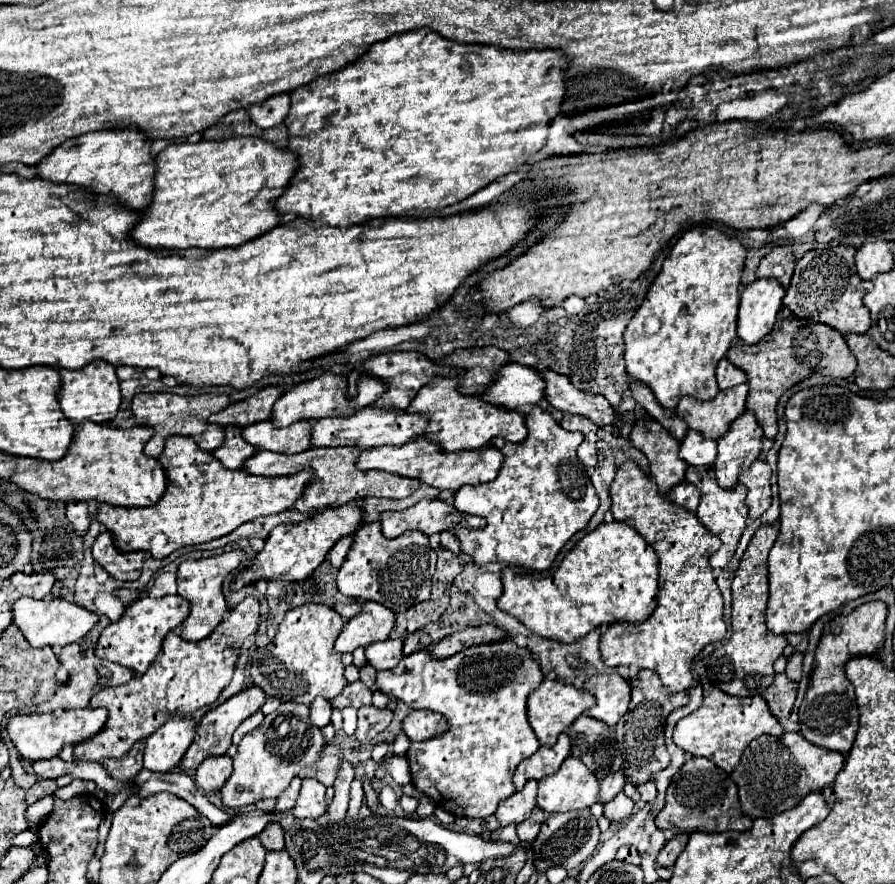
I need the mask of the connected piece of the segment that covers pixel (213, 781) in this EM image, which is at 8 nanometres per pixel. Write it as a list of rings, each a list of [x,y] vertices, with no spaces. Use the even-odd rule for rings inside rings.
[[[229,756],[219,758],[207,758],[197,770],[195,770],[195,782],[199,788],[203,788],[207,794],[213,794],[223,788],[227,778],[231,776],[233,760]]]

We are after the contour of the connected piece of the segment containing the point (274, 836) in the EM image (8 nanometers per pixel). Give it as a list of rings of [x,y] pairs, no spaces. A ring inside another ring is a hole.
[[[271,824],[271,826],[267,826],[267,830],[263,830],[261,834],[259,834],[259,840],[261,840],[261,844],[267,848],[267,850],[283,850],[285,848],[285,842],[283,842],[283,828],[279,826],[279,824]]]

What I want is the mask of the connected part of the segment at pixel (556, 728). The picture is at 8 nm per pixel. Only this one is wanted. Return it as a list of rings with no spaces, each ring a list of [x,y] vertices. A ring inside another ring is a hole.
[[[543,680],[541,686],[535,688],[527,698],[527,716],[539,742],[543,746],[553,746],[557,742],[557,736],[565,732],[571,722],[579,718],[585,710],[589,710],[593,704],[595,698],[587,690],[577,690],[573,684],[565,684],[561,680]]]

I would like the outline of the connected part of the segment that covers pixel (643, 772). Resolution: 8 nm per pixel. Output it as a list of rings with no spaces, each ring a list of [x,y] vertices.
[[[639,670],[635,678],[631,678],[631,704],[625,716],[615,726],[617,730],[617,742],[623,752],[623,770],[627,774],[627,782],[641,784],[651,780],[655,772],[661,772],[669,766],[669,752],[665,748],[663,740],[663,722],[667,720],[667,714],[675,706],[683,706],[689,702],[687,692],[673,694],[669,688],[665,688],[659,680],[659,674],[655,670]]]

